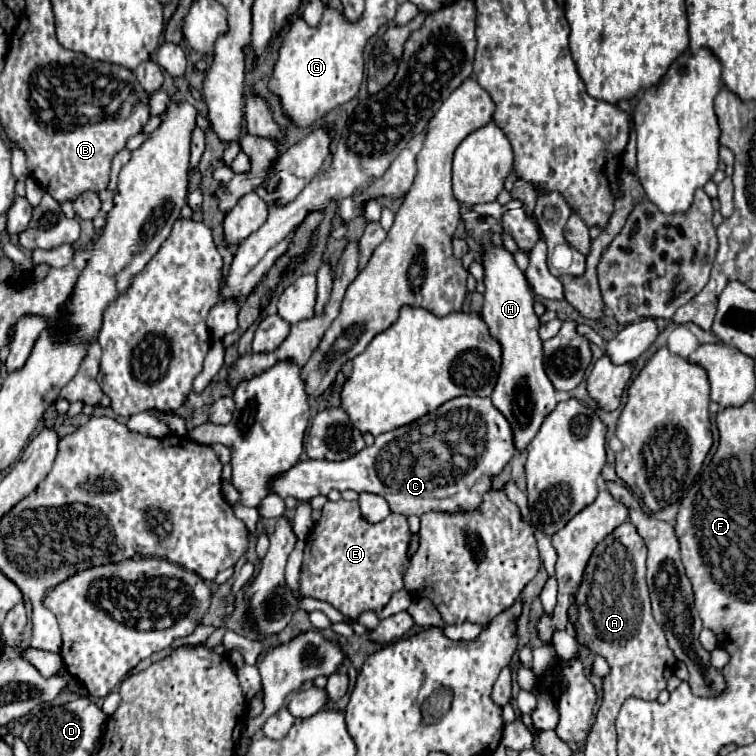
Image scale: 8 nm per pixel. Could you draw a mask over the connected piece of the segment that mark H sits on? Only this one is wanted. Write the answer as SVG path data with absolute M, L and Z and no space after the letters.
M464 211L462 219L466 223L466 229L470 235L484 245L484 309L482 319L486 321L490 335L500 343L502 347L502 367L498 373L496 387L492 391L492 403L494 407L506 417L506 421L512 427L514 435L514 447L516 453L524 451L530 441L540 431L542 421L548 417L548 413L558 405L556 391L550 383L550 379L544 373L542 363L542 341L538 337L538 315L534 313L534 297L528 289L524 273L518 269L512 253L504 247L494 247L490 243L490 227L484 221L478 221L482 215L474 211Z

